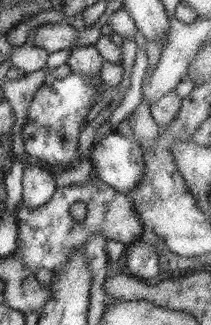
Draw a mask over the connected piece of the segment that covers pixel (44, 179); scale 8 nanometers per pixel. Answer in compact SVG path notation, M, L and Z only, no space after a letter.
M32 160L25 162L22 173L22 201L35 209L47 203L58 188L54 174L39 167Z

